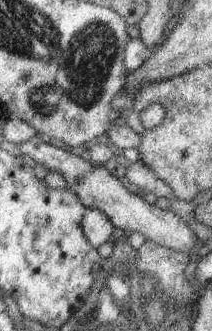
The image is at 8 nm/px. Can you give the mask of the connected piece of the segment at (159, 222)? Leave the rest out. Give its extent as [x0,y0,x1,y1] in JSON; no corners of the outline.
[18,136,195,251]

